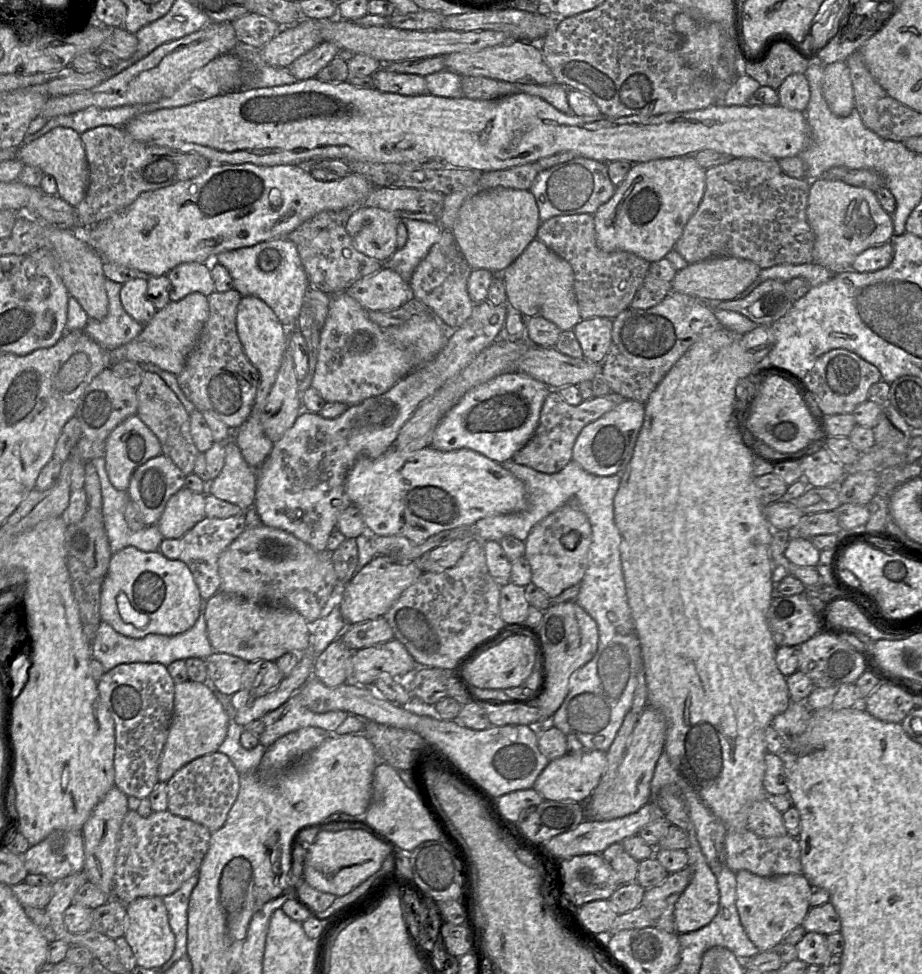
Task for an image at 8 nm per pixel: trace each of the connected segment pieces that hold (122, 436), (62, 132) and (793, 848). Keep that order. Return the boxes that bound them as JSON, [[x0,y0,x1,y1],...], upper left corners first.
[[105,414,162,491],[16,127,89,207],[725,830,802,877]]

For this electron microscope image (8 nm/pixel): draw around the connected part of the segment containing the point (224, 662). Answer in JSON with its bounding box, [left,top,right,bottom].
[207,652,249,696]

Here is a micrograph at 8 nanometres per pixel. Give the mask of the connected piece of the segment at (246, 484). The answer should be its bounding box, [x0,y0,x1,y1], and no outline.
[207,439,256,510]

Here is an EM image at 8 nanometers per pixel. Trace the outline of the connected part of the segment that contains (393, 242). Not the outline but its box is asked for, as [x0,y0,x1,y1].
[344,206,401,263]

